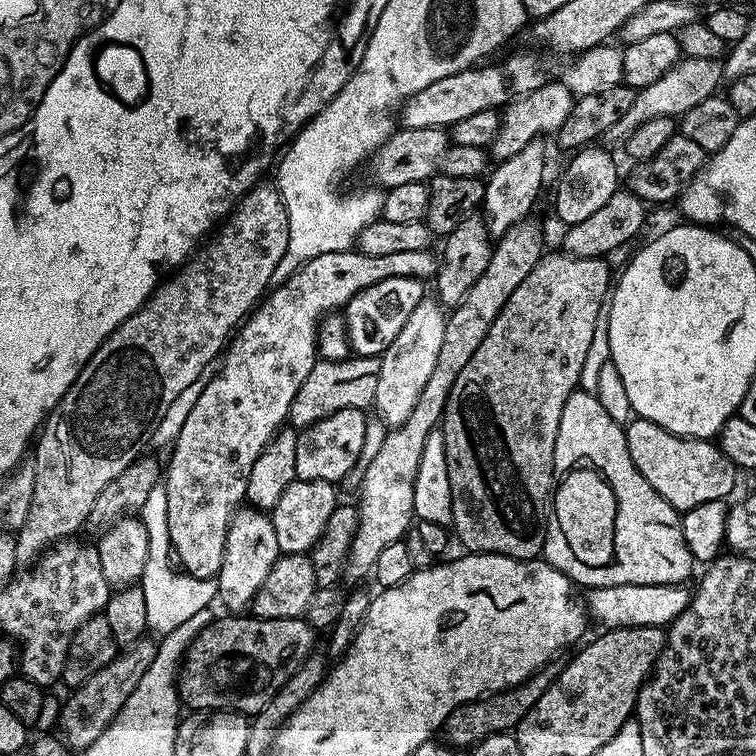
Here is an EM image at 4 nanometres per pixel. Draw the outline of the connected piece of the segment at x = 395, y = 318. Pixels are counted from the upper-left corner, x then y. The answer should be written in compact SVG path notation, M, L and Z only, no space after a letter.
M386 278L386 282L378 282L366 290L362 290L346 306L346 319L348 322L348 337L352 343L353 353L357 357L361 356L378 356L384 355L385 350L392 345L398 338L402 328L406 326L406 320L410 314L414 314L414 308L426 298L425 281L415 280L414 278Z

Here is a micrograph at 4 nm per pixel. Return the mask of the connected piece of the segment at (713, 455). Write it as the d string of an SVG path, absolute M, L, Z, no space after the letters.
M633 419L624 428L626 446L634 466L677 510L702 506L702 502L728 500L736 488L738 469L712 440L692 440L689 436L675 436L649 420Z

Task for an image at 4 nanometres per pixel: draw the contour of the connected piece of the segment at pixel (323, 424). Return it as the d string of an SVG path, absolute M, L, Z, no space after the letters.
M361 409L338 410L312 427L303 429L296 441L296 475L301 480L321 480L327 484L343 481L345 476L353 475L360 464L360 455L366 442L366 426L369 417Z

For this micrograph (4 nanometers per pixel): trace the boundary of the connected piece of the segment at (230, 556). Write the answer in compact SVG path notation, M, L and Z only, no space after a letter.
M251 506L241 507L232 515L218 577L220 600L229 608L229 613L243 613L251 605L281 555L271 515Z

